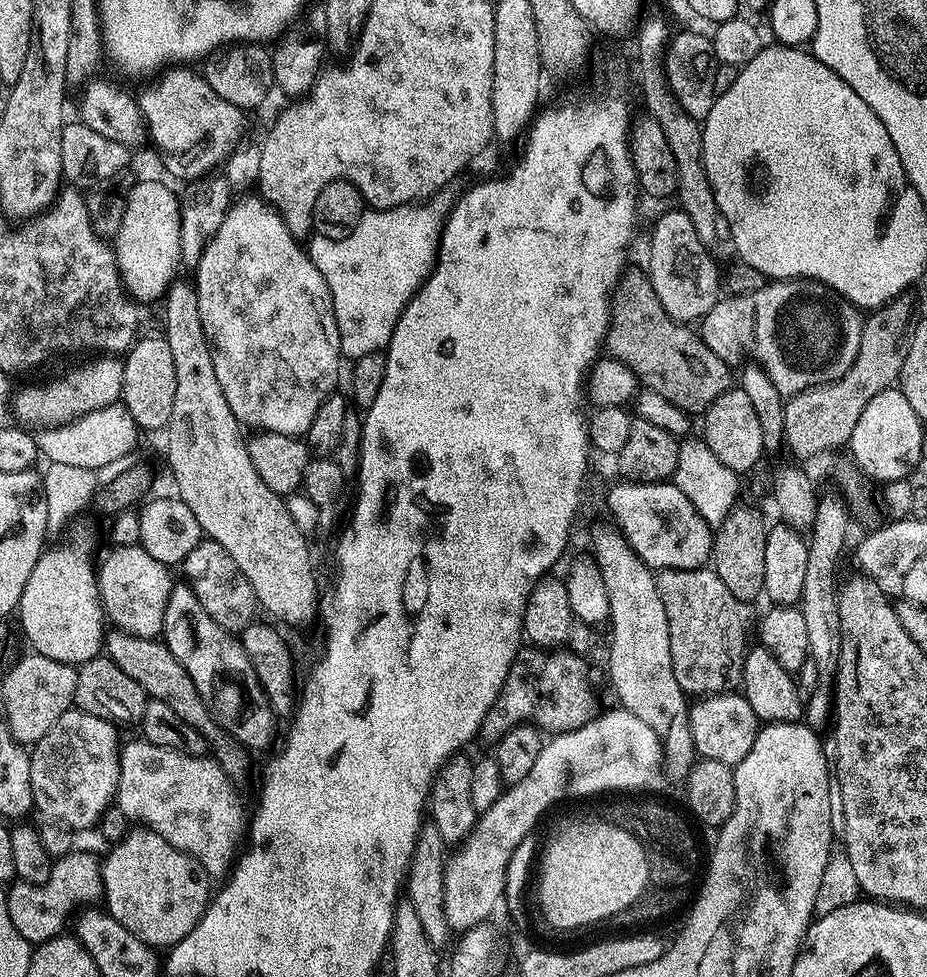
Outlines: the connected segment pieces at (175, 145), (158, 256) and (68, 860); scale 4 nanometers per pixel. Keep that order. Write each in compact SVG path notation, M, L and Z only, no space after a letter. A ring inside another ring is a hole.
M172 66L163 73L160 84L152 84L144 93L139 93L140 112L144 115L144 123L148 126L148 135L156 152L164 160L168 176L177 176L180 180L195 182L225 163L228 157L237 151L240 139L244 136L244 116L241 109L235 108L226 98L218 98L214 90L204 81L199 71L191 72L188 66Z
M139 179L126 194L122 226L114 237L116 264L129 295L139 303L159 301L176 279L181 254L181 201L163 181Z
M72 852L61 855L52 864L50 874L44 884L25 884L16 882L7 889L10 922L14 922L14 930L22 934L33 946L45 944L53 936L65 931L64 923L77 910L92 906L104 895L104 869L101 857L92 852Z

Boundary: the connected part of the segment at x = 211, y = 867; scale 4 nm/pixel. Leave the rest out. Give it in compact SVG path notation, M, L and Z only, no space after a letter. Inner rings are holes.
M137 738L121 747L114 804L129 822L139 822L166 838L170 846L194 857L209 878L224 878L234 867L240 839L246 836L246 812L244 816L236 788L215 759L191 756Z

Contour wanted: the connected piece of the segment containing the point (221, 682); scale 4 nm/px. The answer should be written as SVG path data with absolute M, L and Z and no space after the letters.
M177 583L172 589L170 602L166 606L162 640L170 654L182 662L198 694L210 702L220 727L233 741L242 742L243 747L249 750L271 746L276 736L278 716L272 710L268 693L261 686L252 663L248 661L243 643L233 633L218 626L206 610L202 610L202 602L198 602L194 590L187 583Z

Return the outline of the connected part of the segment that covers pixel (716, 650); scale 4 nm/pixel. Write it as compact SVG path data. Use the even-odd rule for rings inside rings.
M662 568L655 573L656 585L658 586L658 594L662 598L662 606L666 606L666 622L670 626L670 662L674 666L674 678L678 678L678 686L684 691L685 697L688 698L707 698L710 696L719 696L721 692L729 691L733 687L732 684L741 679L742 661L746 655L746 647L744 648L744 624L740 621L741 601L734 598L734 594L730 594L730 590L726 586L726 582L722 582L722 578L718 578L715 570L703 568Z

